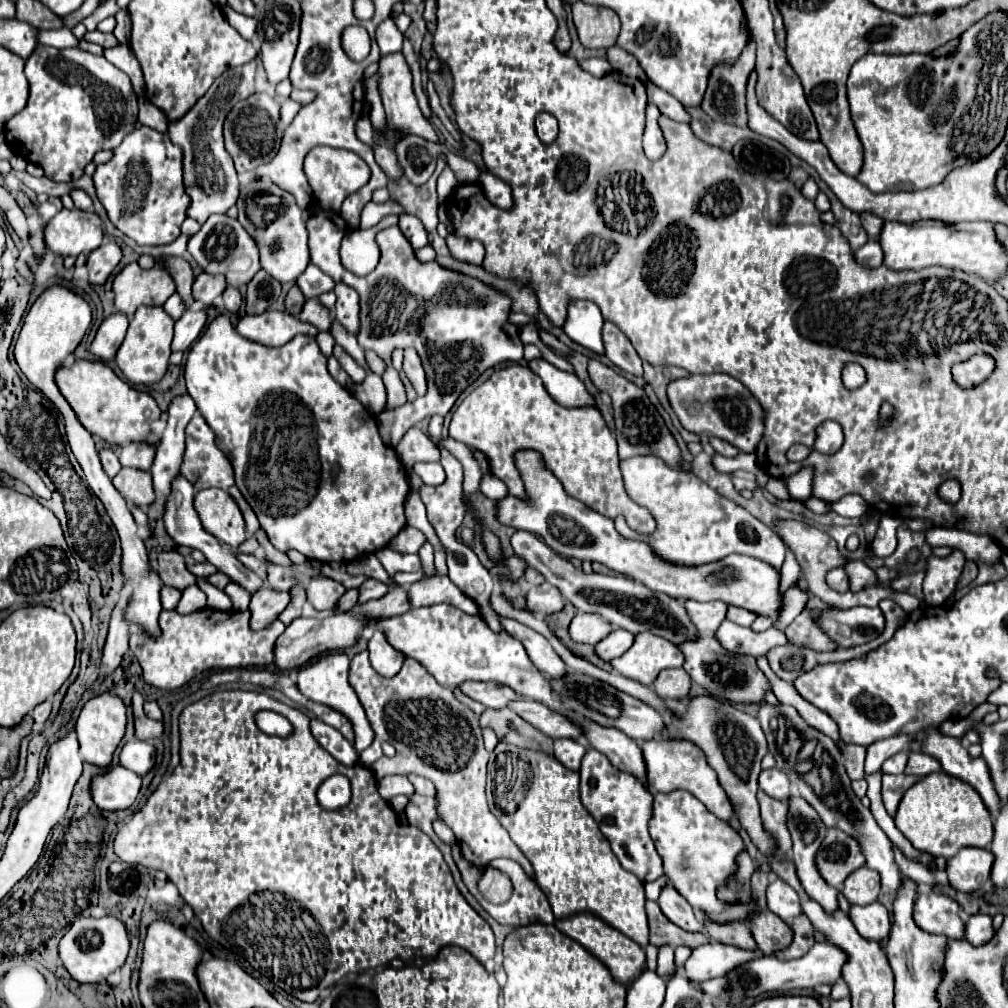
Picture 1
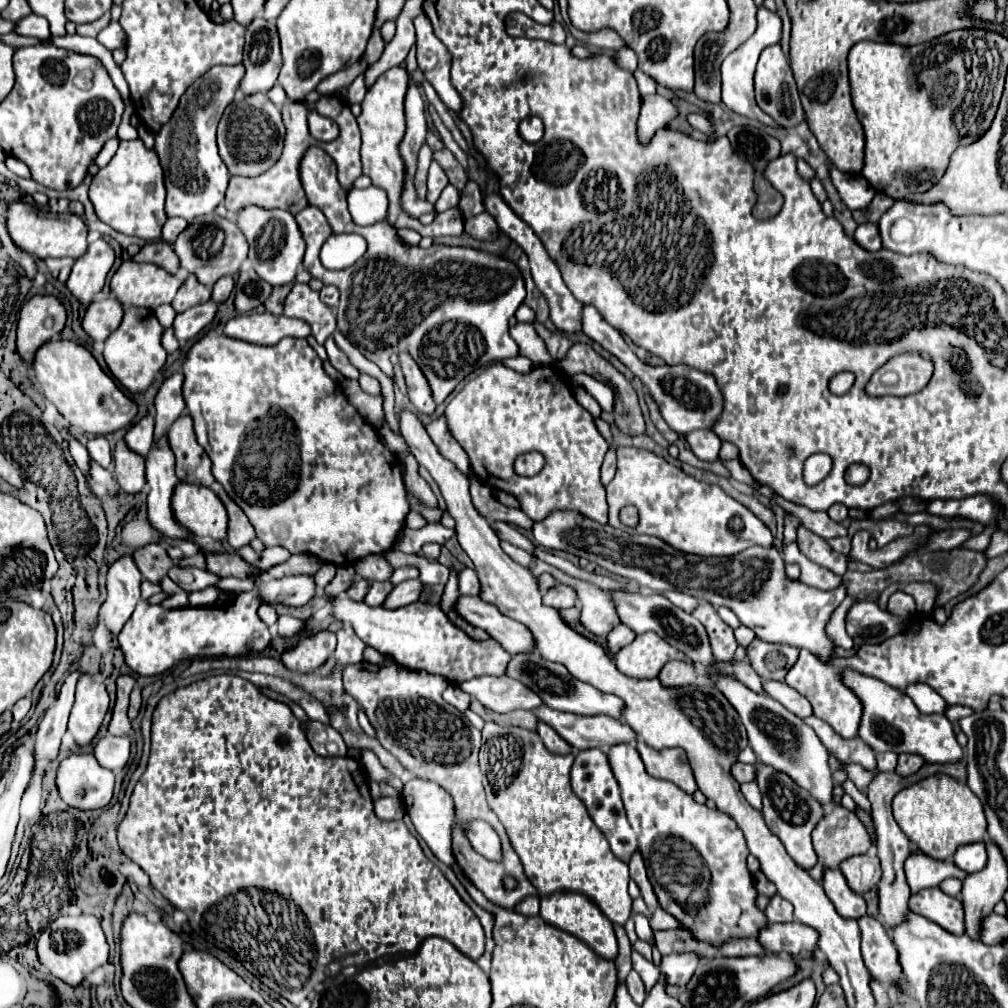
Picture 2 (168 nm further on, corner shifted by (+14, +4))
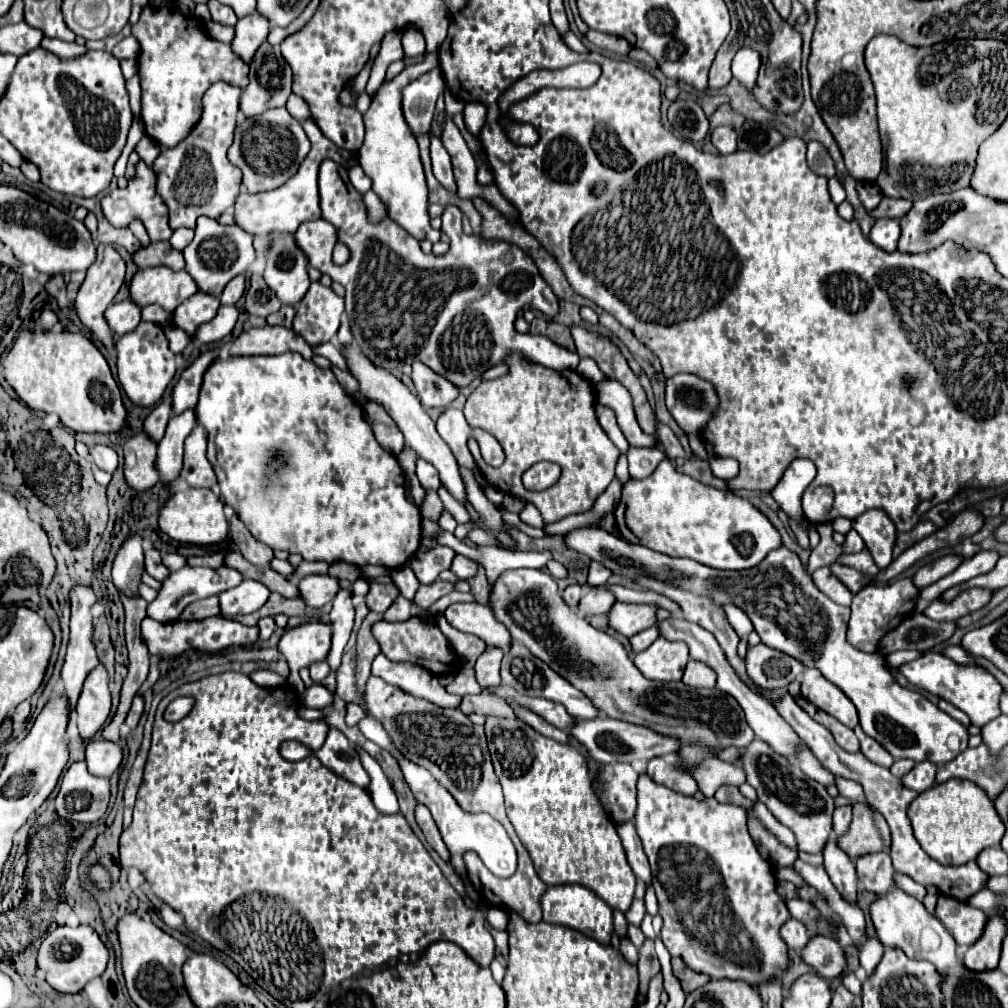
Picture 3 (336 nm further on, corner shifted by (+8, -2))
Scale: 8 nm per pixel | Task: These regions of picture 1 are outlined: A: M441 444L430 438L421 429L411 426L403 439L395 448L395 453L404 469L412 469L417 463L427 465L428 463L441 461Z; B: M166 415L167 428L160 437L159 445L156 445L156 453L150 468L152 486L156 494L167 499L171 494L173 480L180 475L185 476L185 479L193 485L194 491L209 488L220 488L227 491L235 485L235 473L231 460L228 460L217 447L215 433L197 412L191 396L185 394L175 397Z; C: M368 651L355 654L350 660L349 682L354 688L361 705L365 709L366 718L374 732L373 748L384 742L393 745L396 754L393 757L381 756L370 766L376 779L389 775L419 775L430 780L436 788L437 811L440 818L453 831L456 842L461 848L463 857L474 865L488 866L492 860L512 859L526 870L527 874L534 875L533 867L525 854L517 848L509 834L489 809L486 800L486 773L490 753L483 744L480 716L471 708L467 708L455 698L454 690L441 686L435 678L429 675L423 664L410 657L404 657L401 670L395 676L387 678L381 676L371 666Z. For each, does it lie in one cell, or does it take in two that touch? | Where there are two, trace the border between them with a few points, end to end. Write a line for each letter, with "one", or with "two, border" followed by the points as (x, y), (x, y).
A: one
B: two, border (196, 411), (185, 426), (185, 446), (180, 465), (181, 474)
C: one

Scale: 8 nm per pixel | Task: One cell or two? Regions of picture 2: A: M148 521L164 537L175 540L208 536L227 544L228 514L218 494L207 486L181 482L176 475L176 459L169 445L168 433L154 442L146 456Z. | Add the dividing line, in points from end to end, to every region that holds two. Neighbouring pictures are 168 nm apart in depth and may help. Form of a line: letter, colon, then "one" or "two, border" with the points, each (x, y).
A: two, border (179, 480), (173, 488), (170, 507), (174, 519), (192, 538)

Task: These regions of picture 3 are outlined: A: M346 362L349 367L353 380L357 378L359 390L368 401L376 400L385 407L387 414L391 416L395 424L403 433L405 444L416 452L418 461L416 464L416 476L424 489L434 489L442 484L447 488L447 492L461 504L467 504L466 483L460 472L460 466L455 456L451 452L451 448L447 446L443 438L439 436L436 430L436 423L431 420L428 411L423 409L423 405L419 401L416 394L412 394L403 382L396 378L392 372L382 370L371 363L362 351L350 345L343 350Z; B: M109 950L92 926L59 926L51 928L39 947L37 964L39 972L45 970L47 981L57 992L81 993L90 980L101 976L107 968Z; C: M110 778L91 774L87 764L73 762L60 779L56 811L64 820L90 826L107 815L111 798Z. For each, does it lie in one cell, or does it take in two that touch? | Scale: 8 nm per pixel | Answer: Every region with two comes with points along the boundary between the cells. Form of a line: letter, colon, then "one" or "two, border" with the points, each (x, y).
A: two, border (418, 458), (426, 460), (436, 470), (438, 480), (441, 483)
B: one
C: one

